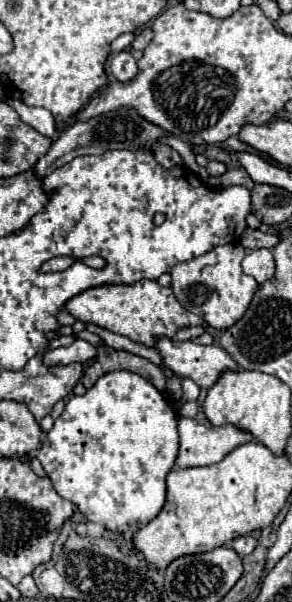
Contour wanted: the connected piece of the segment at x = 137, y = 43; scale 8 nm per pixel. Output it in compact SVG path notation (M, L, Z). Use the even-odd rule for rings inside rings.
M145 27L145 29L141 29L141 31L137 33L137 37L135 37L135 41L131 43L131 47L143 51L143 49L151 43L151 39L153 39L153 31L151 31L149 27Z

